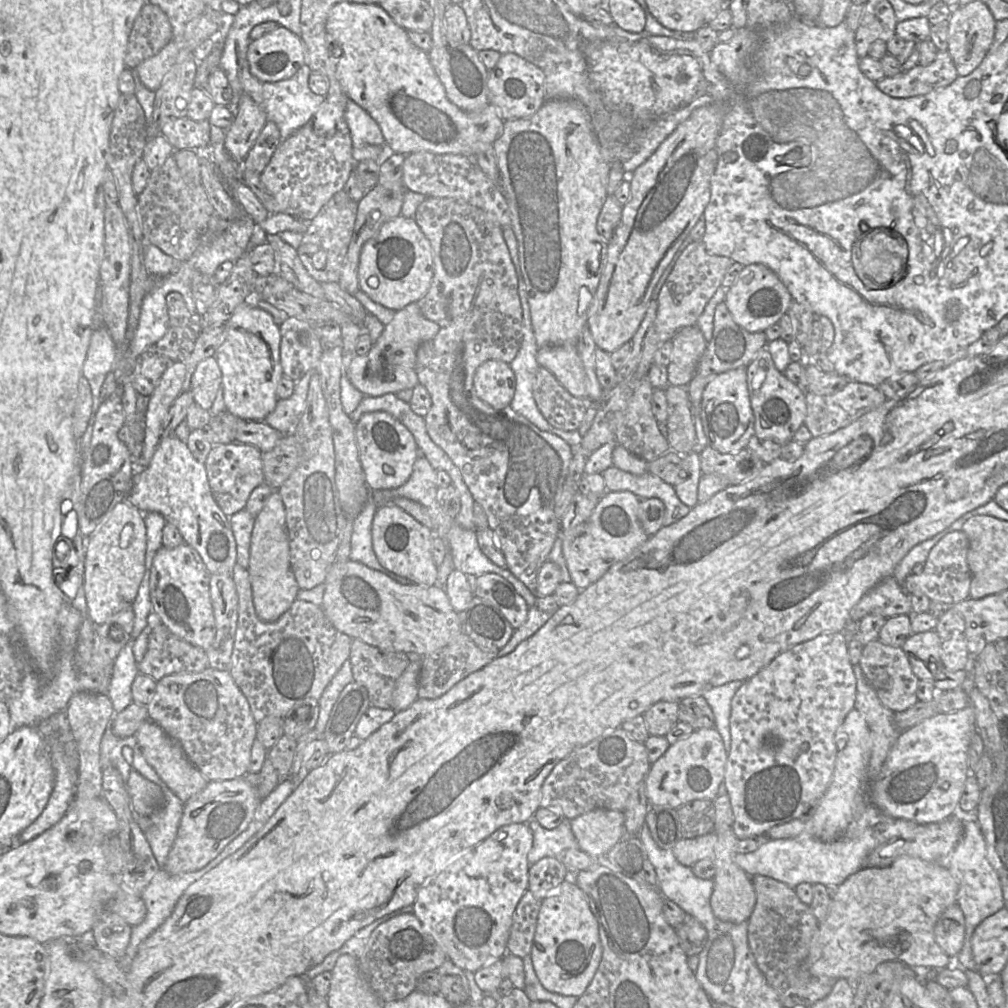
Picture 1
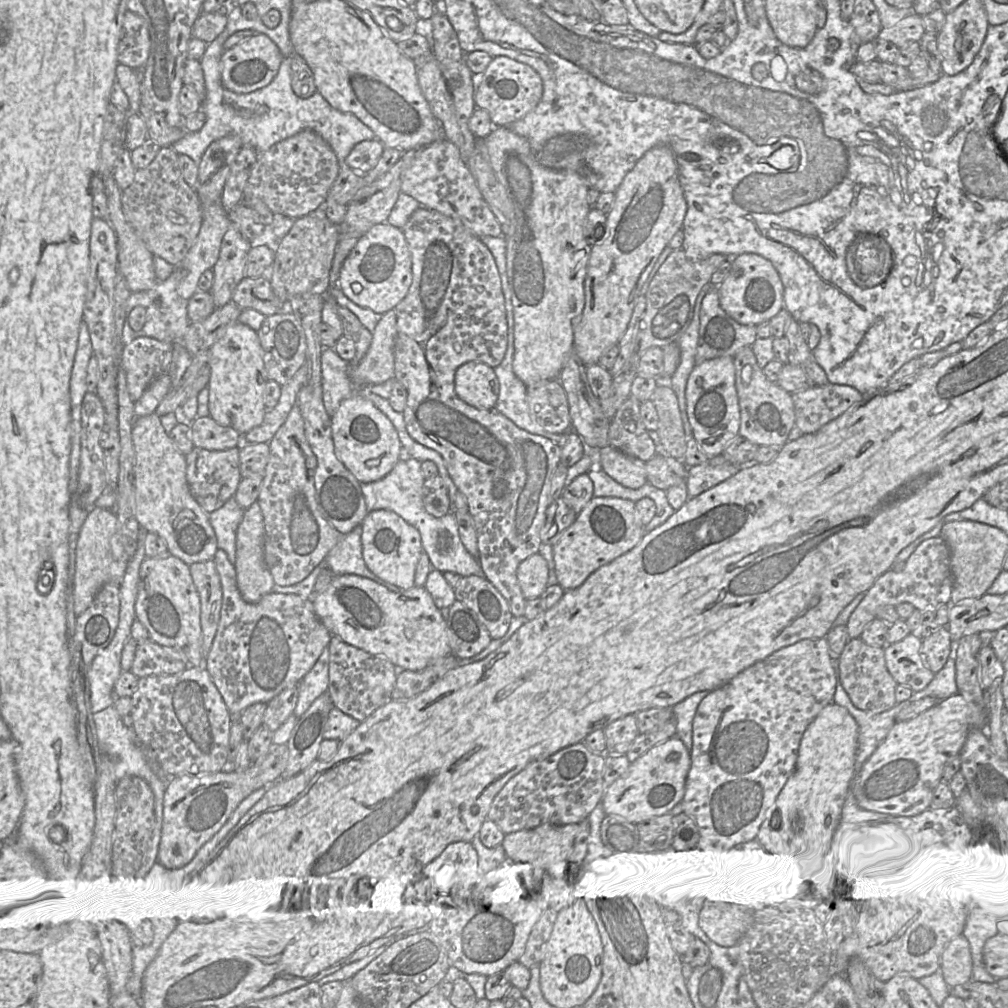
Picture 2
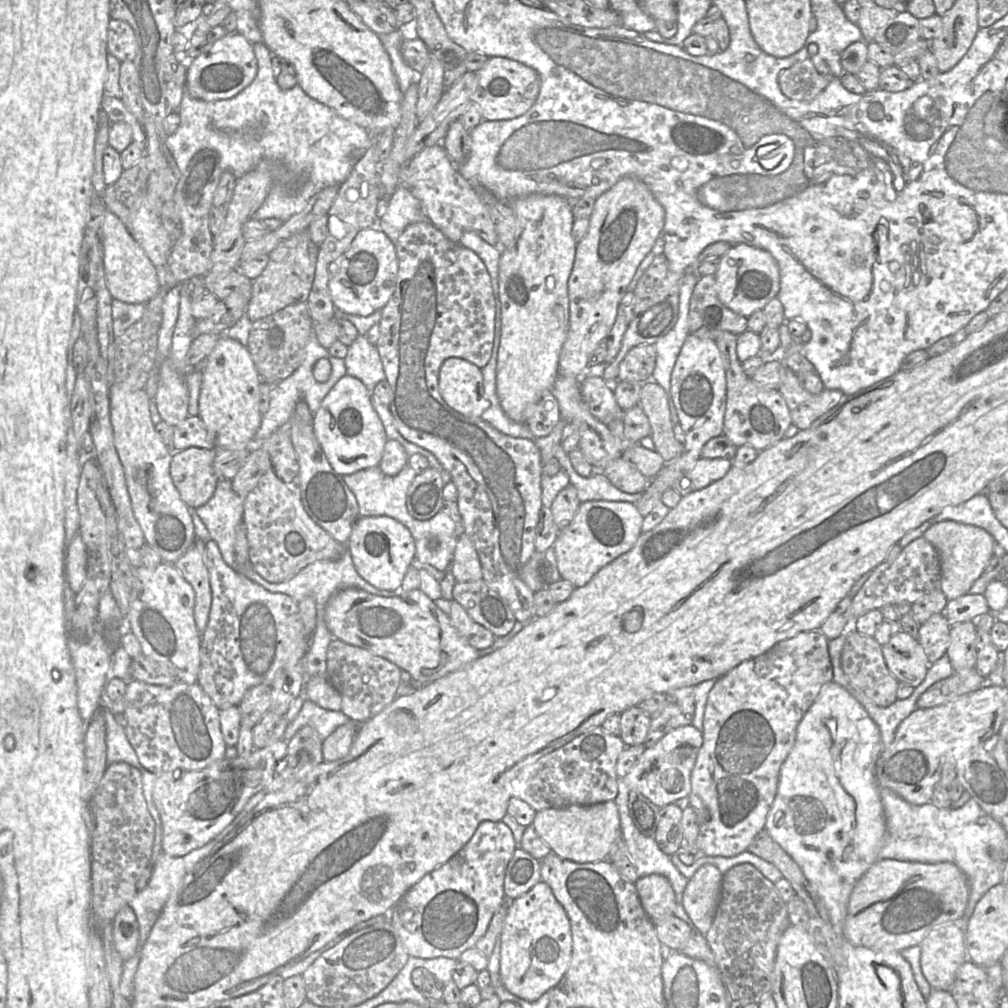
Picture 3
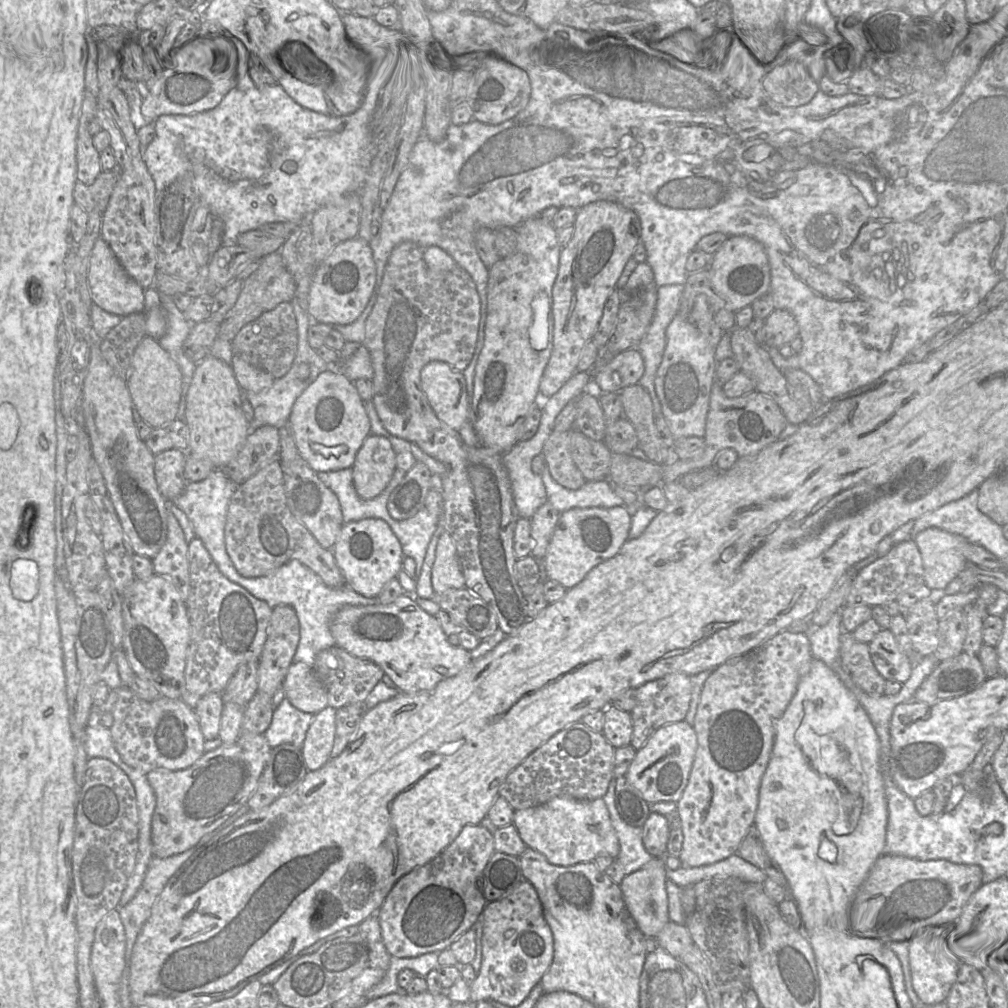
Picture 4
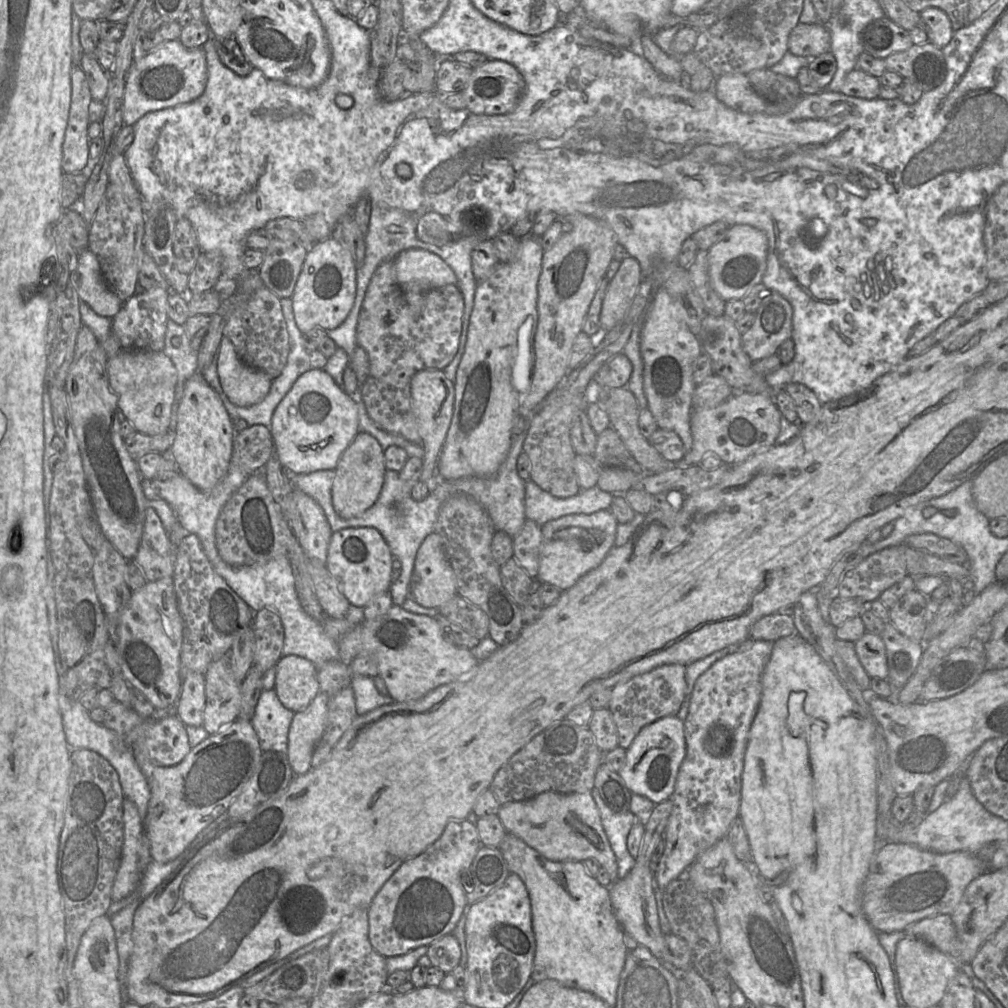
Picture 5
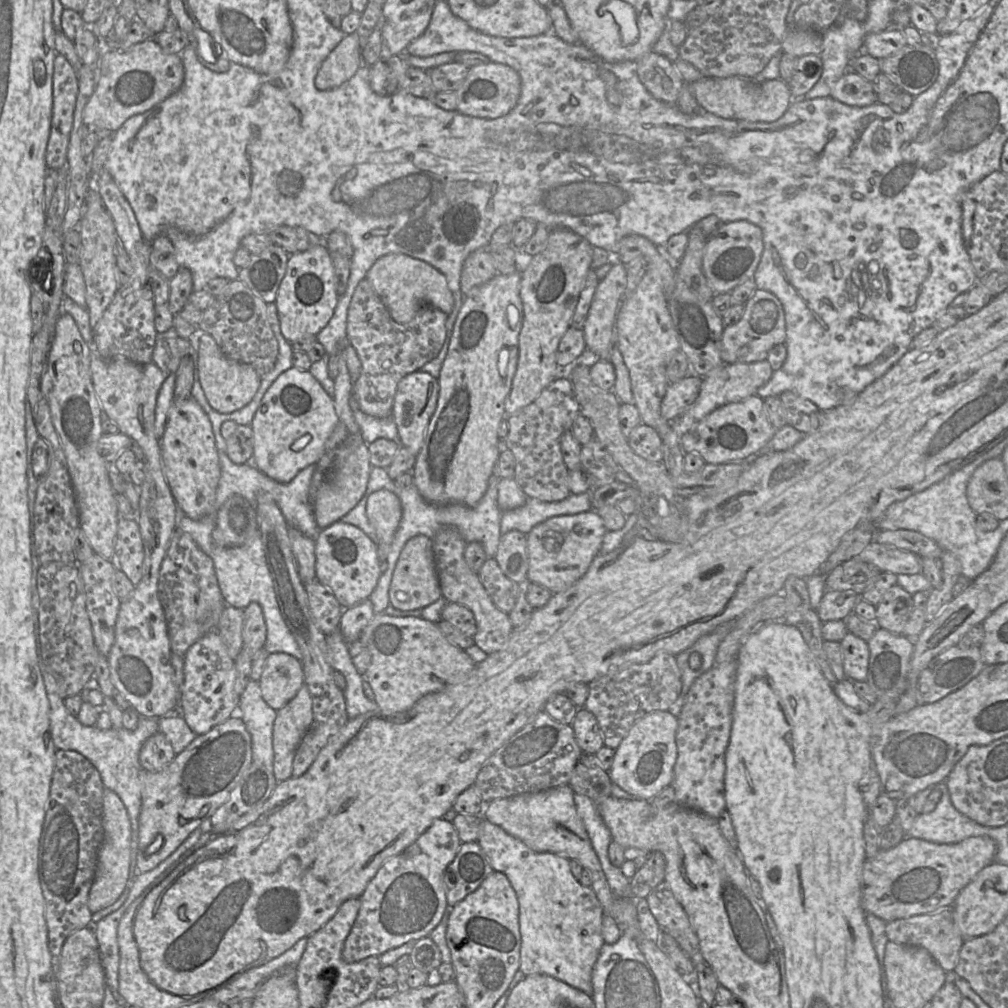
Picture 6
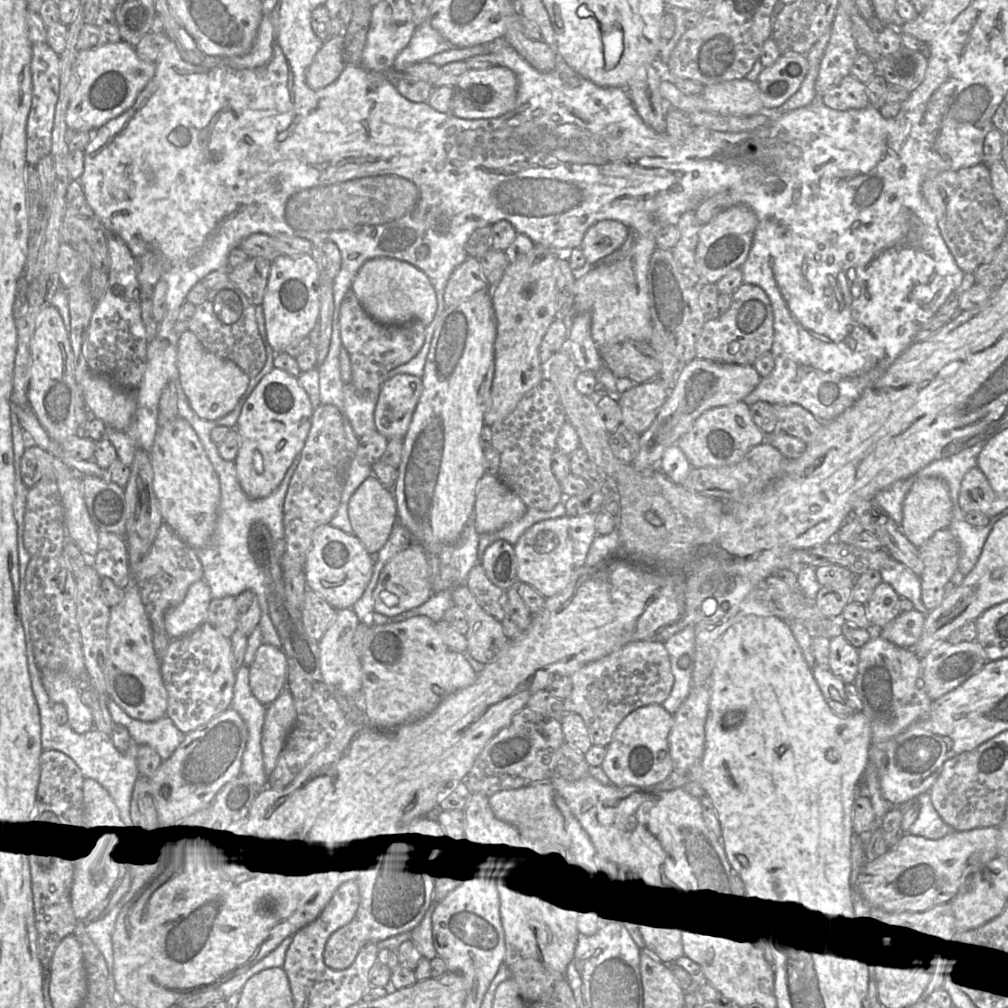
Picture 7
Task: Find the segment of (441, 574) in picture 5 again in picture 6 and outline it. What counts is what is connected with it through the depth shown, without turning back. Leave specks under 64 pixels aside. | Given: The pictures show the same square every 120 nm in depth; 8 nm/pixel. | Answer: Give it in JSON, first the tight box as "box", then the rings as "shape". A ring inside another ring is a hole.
{"box":[389,535,442,611],"shape":[[[419,535],[411,538],[403,547],[389,588],[389,603],[401,611],[422,610],[442,597],[437,576],[433,539]]]}

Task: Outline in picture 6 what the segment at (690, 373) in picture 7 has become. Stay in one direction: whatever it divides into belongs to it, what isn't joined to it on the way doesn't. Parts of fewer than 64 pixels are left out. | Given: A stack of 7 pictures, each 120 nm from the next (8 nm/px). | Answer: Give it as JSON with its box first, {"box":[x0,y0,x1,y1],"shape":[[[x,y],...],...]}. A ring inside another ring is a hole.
{"box":[668,359,774,438],"shape":[[[766,359],[753,363],[723,364],[712,369],[702,377],[700,391],[695,402],[684,413],[673,420],[668,420],[671,422],[671,428],[682,438],[715,409],[729,403],[739,402],[756,394],[757,390],[770,380],[773,373],[774,371]]]}

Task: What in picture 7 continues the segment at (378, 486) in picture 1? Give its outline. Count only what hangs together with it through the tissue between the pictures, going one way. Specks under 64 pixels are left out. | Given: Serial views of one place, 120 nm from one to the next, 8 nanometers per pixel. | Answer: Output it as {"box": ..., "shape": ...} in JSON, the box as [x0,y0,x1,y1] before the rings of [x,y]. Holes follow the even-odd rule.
{"box":[234,368,314,498],"shape":[[[274,368],[254,388],[242,407],[235,427],[241,437],[241,445],[234,464],[238,481],[249,498],[266,497],[283,481],[288,468],[294,459],[300,456],[305,445],[314,410],[308,394],[300,386],[298,378],[283,370]]]}

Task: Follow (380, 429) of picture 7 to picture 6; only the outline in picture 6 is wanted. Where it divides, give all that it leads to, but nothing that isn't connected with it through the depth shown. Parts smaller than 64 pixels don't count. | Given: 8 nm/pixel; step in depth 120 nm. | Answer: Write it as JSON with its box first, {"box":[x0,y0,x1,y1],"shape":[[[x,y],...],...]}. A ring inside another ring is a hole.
{"box":[391,371,439,456],"shape":[[[422,371],[408,374],[397,386],[391,418],[398,430],[400,447],[408,449],[414,456],[423,444],[426,429],[436,410],[439,390],[438,379]]]}

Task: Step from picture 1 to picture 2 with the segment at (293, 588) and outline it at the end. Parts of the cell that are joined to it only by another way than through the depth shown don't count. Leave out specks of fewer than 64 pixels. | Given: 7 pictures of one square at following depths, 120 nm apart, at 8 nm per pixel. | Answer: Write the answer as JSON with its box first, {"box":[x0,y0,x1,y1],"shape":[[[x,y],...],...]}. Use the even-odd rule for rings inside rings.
{"box":[235,502,275,603],"shape":[[[257,502],[253,503],[244,512],[237,530],[237,555],[235,569],[237,583],[243,599],[248,603],[257,603],[265,595],[273,592],[275,585],[272,574],[264,562],[265,526],[261,508]]]}

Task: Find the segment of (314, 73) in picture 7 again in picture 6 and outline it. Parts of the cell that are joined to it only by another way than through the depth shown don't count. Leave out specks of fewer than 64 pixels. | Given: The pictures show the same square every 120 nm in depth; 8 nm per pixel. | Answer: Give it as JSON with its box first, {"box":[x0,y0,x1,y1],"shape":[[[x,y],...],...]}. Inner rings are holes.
{"box":[314,34,363,90],"shape":[[[347,34],[322,62],[314,80],[318,90],[333,90],[349,80],[363,64],[358,36]]]}

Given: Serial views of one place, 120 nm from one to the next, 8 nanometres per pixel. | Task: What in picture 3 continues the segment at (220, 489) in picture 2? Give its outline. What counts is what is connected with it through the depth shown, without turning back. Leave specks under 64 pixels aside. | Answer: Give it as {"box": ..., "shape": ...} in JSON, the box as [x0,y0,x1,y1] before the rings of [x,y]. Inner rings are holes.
{"box":[170,447,221,509],"shape":[[[198,447],[173,451],[170,475],[181,499],[189,508],[196,509],[203,506],[215,492],[217,483],[221,478],[217,476],[213,467],[214,457],[214,450],[199,449]]]}

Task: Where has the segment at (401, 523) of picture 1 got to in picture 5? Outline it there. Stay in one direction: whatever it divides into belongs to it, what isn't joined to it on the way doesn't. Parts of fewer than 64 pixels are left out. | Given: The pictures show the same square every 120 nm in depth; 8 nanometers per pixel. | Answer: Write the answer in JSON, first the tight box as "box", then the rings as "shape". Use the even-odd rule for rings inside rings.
{"box":[325,527,394,607],"shape":[[[371,527],[344,528],[333,532],[325,566],[338,580],[350,605],[365,607],[380,593],[389,590],[393,582],[394,556],[381,535]]]}

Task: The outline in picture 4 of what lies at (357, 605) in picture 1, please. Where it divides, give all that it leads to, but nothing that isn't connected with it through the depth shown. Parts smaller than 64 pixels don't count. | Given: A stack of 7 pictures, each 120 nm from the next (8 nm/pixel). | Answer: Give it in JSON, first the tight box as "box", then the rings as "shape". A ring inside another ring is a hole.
{"box":[330,594,474,693],"shape":[[[404,594],[386,605],[344,606],[334,614],[330,631],[336,645],[377,664],[401,693],[430,690],[474,660],[470,651],[449,642],[437,618],[417,604],[415,594]]]}

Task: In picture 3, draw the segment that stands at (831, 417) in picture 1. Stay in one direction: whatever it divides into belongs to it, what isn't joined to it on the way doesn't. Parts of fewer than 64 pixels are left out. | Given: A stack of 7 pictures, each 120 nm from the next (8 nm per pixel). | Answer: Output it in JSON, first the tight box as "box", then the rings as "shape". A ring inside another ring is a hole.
{"box":[778,368,851,430],"shape":[[[789,368],[784,370],[778,391],[789,407],[792,423],[800,430],[810,428],[815,420],[837,406],[844,397],[851,396],[840,390],[830,389],[811,394],[800,385],[795,373]]]}

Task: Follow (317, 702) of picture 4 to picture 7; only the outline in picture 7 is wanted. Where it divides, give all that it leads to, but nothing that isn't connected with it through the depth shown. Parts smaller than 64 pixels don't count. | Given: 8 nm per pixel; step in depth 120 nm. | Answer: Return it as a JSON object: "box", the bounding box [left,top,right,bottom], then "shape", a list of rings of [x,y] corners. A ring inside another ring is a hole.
{"box":[249,644,288,706],"shape":[[[262,644],[249,667],[249,685],[264,706],[273,703],[286,688],[288,665],[282,649]]]}

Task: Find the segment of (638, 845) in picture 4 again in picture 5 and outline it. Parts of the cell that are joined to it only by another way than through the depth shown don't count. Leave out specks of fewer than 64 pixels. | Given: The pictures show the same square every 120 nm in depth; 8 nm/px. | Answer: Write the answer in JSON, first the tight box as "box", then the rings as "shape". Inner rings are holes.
{"box":[590,790,637,879],"shape":[[[592,790],[590,794],[598,808],[602,826],[616,857],[617,877],[623,879],[636,863],[636,858],[627,849],[627,837],[637,818],[630,812],[612,811],[606,806],[596,790]]]}

